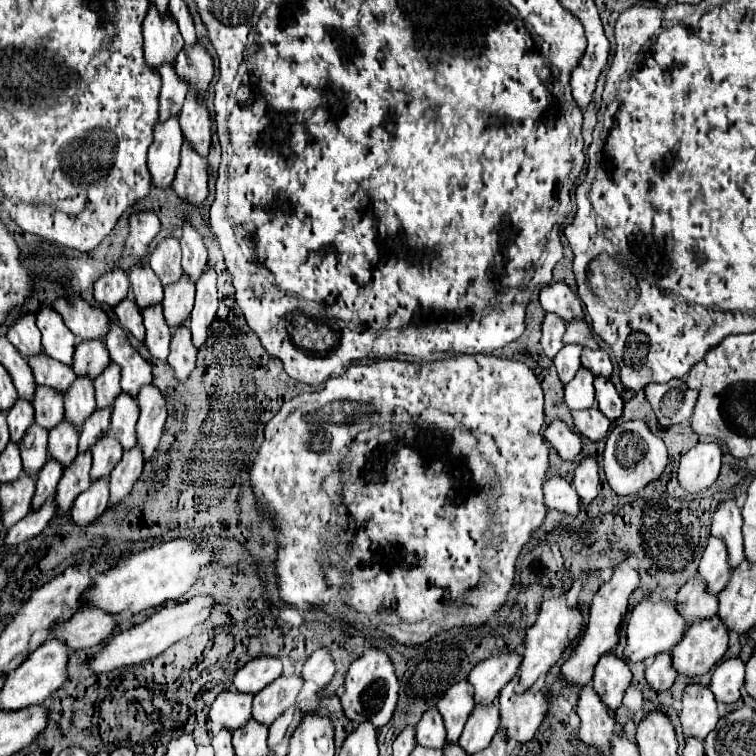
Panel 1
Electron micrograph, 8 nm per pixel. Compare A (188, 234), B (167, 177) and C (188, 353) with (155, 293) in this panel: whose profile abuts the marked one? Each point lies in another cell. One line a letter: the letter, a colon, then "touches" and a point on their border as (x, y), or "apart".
A: apart
B: apart
C: apart

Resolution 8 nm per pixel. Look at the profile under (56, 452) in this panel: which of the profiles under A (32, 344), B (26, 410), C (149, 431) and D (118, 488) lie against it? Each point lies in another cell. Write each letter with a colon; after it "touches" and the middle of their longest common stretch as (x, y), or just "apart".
A: apart
B: apart
C: apart
D: apart

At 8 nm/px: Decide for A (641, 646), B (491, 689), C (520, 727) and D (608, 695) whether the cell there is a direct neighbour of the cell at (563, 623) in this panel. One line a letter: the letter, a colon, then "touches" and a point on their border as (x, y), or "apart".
A: apart
B: touches (520, 660)
C: touches (520, 686)
D: apart

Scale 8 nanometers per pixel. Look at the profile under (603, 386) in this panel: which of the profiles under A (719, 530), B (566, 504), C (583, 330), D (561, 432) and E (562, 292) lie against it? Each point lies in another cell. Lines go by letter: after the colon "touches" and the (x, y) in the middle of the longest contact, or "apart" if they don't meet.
A: apart
B: apart
C: apart
D: apart
E: apart

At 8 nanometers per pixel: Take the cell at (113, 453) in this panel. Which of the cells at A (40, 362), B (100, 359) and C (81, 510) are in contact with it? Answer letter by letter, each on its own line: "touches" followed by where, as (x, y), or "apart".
A: apart
B: apart
C: touches (99, 479)

